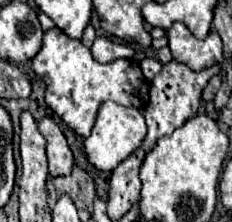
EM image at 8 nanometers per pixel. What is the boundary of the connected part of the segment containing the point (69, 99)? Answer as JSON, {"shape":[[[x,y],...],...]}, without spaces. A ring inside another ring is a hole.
{"shape":[[[52,28],[44,32],[44,42],[40,52],[32,60],[32,70],[46,82],[46,104],[80,136],[88,136],[96,110],[104,100],[114,100],[122,106],[142,108],[144,100],[148,100],[148,80],[137,62],[132,59],[118,59],[108,64],[100,64],[94,60],[90,48],[86,48],[80,40],[68,38],[60,28]]]}

